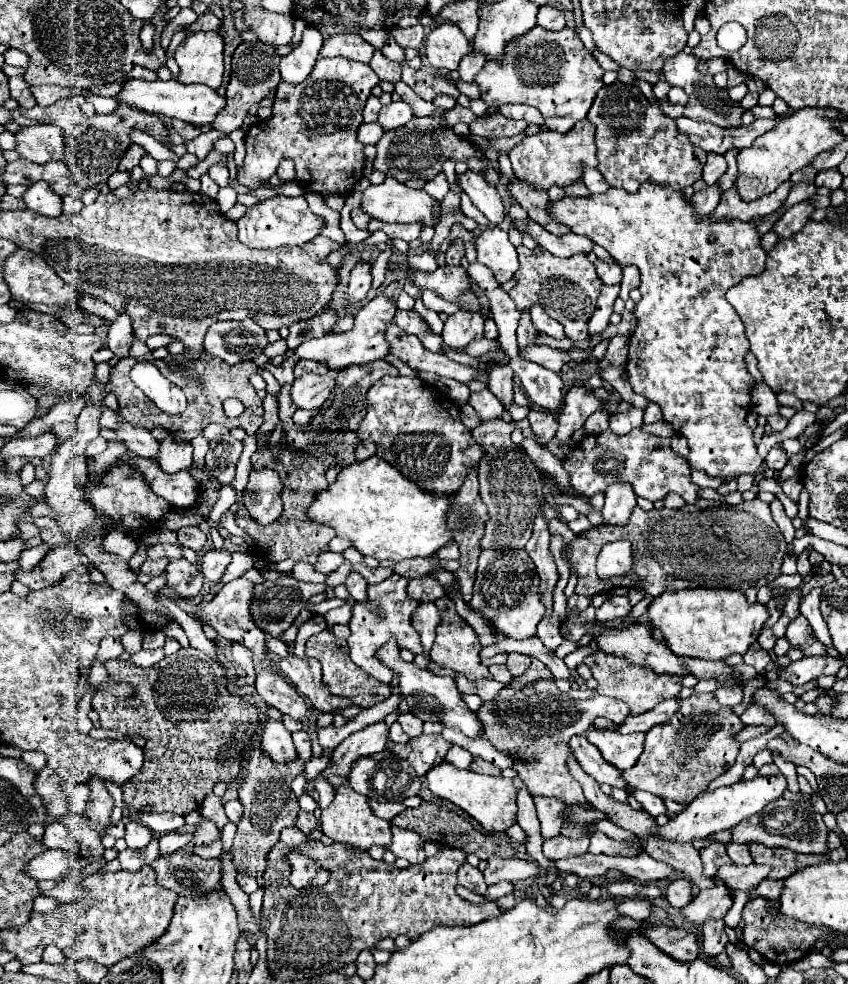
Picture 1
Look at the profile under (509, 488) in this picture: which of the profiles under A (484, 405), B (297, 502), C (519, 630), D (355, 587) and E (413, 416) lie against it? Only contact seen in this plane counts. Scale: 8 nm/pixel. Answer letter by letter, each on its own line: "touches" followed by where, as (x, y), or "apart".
A: touches (491, 418)
B: apart
C: touches (502, 550)
D: apart
E: touches (479, 445)

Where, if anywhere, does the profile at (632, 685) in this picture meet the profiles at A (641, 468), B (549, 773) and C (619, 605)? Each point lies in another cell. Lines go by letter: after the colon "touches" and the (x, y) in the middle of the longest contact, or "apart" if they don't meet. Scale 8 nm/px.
A: apart
B: touches (617, 699)
C: apart

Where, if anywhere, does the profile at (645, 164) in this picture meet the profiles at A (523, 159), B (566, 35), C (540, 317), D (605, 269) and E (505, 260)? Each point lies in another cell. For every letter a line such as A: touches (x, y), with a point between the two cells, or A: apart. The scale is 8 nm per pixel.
A: touches (596, 140)
B: touches (593, 101)
C: apart
D: apart
E: apart

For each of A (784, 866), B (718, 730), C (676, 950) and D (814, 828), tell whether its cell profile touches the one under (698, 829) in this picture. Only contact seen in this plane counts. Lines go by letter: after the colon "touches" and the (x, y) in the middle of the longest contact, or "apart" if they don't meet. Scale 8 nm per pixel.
A: apart
B: touches (694, 799)
C: apart
D: touches (757, 812)

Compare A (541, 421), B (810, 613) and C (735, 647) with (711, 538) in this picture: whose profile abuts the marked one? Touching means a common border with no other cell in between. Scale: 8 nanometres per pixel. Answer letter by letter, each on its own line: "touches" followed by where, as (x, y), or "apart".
A: apart
B: apart
C: touches (701, 587)

